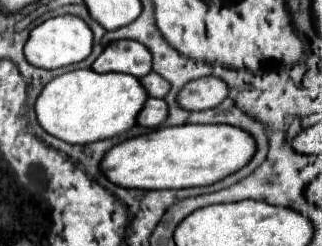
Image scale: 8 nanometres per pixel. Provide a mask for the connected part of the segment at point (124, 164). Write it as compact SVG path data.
M179 125L159 127L147 135L127 139L101 161L101 169L109 181L127 189L183 189L213 185L227 175L245 167L257 151L253 135L235 125Z

